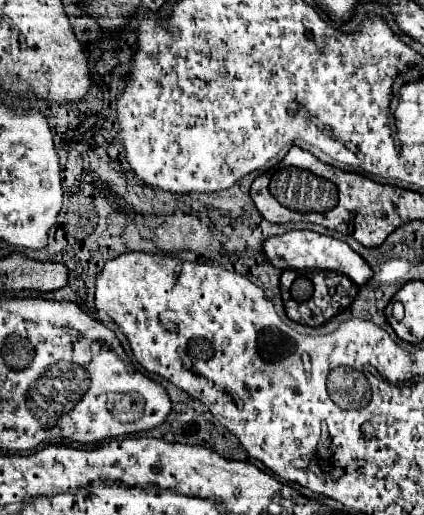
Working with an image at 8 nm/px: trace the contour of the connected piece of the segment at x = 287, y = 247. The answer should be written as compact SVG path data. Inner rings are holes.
M287 231L283 235L267 237L263 241L263 253L275 269L329 269L347 275L357 285L367 283L367 279L371 277L371 269L367 267L363 257L357 255L345 241L319 235L315 231Z

